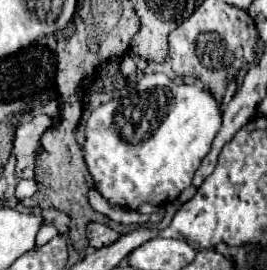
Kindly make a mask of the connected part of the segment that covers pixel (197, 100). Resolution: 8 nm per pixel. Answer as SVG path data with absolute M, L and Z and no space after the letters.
M147 74L123 98L99 104L85 124L83 158L105 200L127 210L141 204L163 206L191 186L201 160L221 128L221 102L195 84Z

